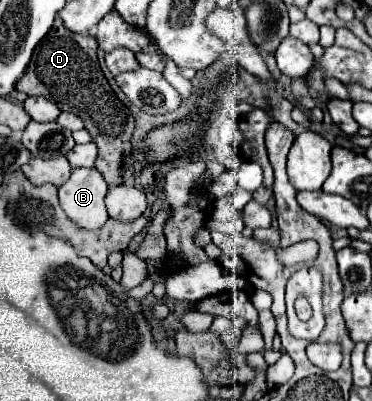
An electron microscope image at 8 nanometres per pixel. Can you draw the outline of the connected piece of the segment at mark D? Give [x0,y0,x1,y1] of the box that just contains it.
[16,17,134,185]

